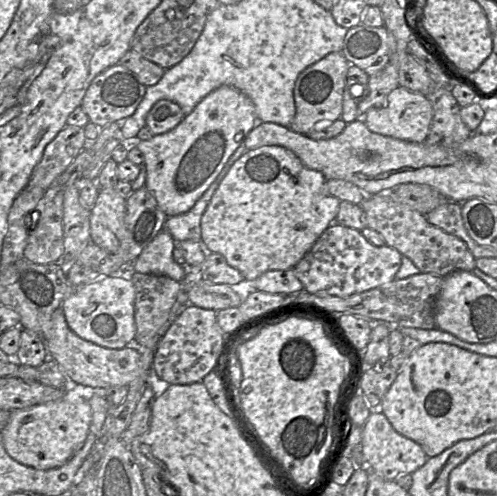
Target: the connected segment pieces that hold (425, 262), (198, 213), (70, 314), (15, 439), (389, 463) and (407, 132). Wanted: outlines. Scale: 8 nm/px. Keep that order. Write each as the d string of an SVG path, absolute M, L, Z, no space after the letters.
M386 190L374 195L365 196L365 199L360 206L364 213L366 227L380 233L385 239L387 246L395 248L402 255L409 258L422 273L431 273L440 277L445 277L454 271L473 272L476 268L476 259L462 239L445 232L435 225L432 225L427 220L426 215L405 204L395 201L391 198L390 191L392 190Z
M243 144L236 149L214 182L188 212L173 217L168 217L166 219L164 223L164 230L167 230L177 243L185 240L201 241L202 215L209 204L212 195L230 170L231 166L246 151L247 149Z
M115 274L72 289L62 304L69 328L80 338L108 349L135 347L135 288L127 275Z
M69 383L66 388L56 388L56 389L66 389L66 393L63 398L56 401L51 401L44 404L38 404L27 408L22 408L22 409L17 408L11 410L7 424L1 429L2 440L7 453L17 462L38 470L49 470L64 465L78 450L81 449L88 436L90 429L90 424L92 420L92 411L89 402L87 401L86 395L82 393L82 388L76 385L71 385Z
M370 413L363 424L361 457L371 470L387 480L394 480L400 474L413 473L428 458L418 443L398 433L383 413Z
M398 86L388 94L385 107L370 108L361 118L367 128L374 133L399 140L423 143L430 131L433 107L426 95Z

